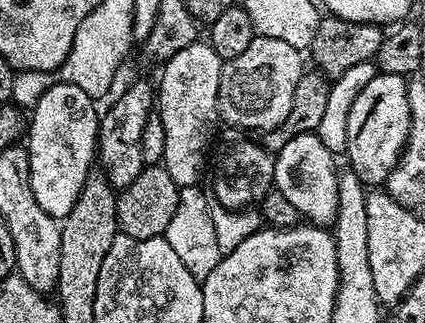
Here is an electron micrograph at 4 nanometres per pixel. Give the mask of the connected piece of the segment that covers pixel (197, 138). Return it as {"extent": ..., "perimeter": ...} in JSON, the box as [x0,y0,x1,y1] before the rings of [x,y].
{"extent":[157,40,223,187],"perimeter":[[[203,40],[189,44],[189,48],[181,48],[181,52],[162,63],[159,86],[157,82],[157,113],[161,124],[165,124],[165,152],[161,164],[179,187],[198,186],[204,181],[215,125],[221,122],[219,85],[223,64],[223,59]]]}

